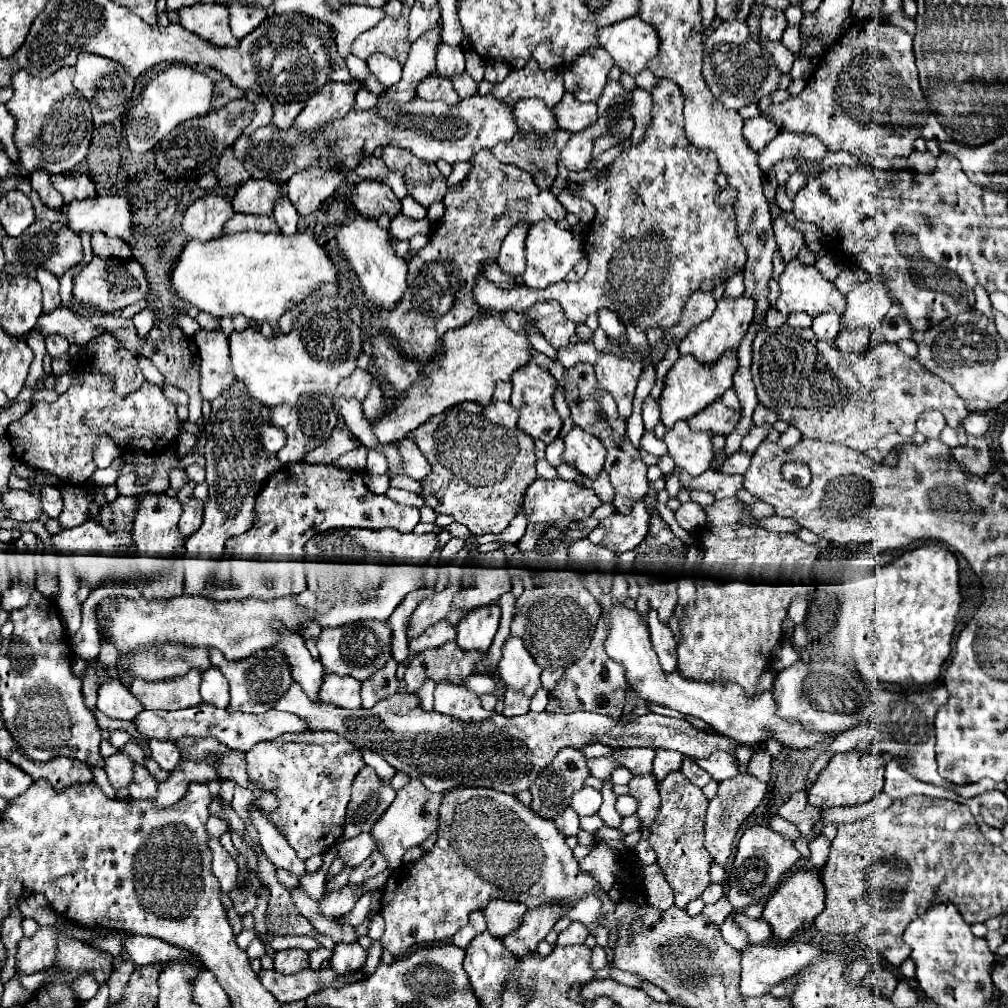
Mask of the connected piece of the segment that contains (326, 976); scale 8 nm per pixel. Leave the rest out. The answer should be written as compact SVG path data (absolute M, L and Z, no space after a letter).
M332 966L322 968L304 968L296 974L280 974L276 970L260 970L258 978L262 986L276 996L276 1000L294 1002L294 1000L306 1000L308 996L334 986L338 980L346 982L352 976L352 972L338 974Z

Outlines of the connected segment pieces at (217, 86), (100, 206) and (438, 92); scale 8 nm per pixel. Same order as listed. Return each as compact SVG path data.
M222 76L220 80L214 82L214 98L212 98L214 108L222 108L226 102L230 102L234 98L242 98L242 96L244 96L244 90L236 88L226 76Z
M96 196L80 200L76 204L62 206L68 216L68 226L74 232L104 232L108 236L118 236L126 242L136 238L134 234L134 210L126 196Z
M432 72L418 84L418 96L424 100L444 100L448 104L458 104L460 100L452 82L438 72Z

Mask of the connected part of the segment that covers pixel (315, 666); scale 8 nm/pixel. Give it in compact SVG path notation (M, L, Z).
M296 634L284 636L284 640L280 640L278 648L288 656L288 660L292 664L294 682L298 682L304 688L304 692L310 696L310 700L318 700L320 684L326 674L322 662L312 658L308 648L304 646L302 636L296 636Z

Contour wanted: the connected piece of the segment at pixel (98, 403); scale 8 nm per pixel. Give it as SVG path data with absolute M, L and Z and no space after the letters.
M90 370L84 372L82 384L72 384L56 402L36 404L26 416L16 420L14 426L8 426L6 436L18 460L34 470L52 472L62 482L80 486L86 484L96 470L92 446L100 430L108 430L120 448L142 448L152 452L174 444L178 422L176 406L168 402L160 386L144 382L136 392L118 398L112 392L112 380Z

